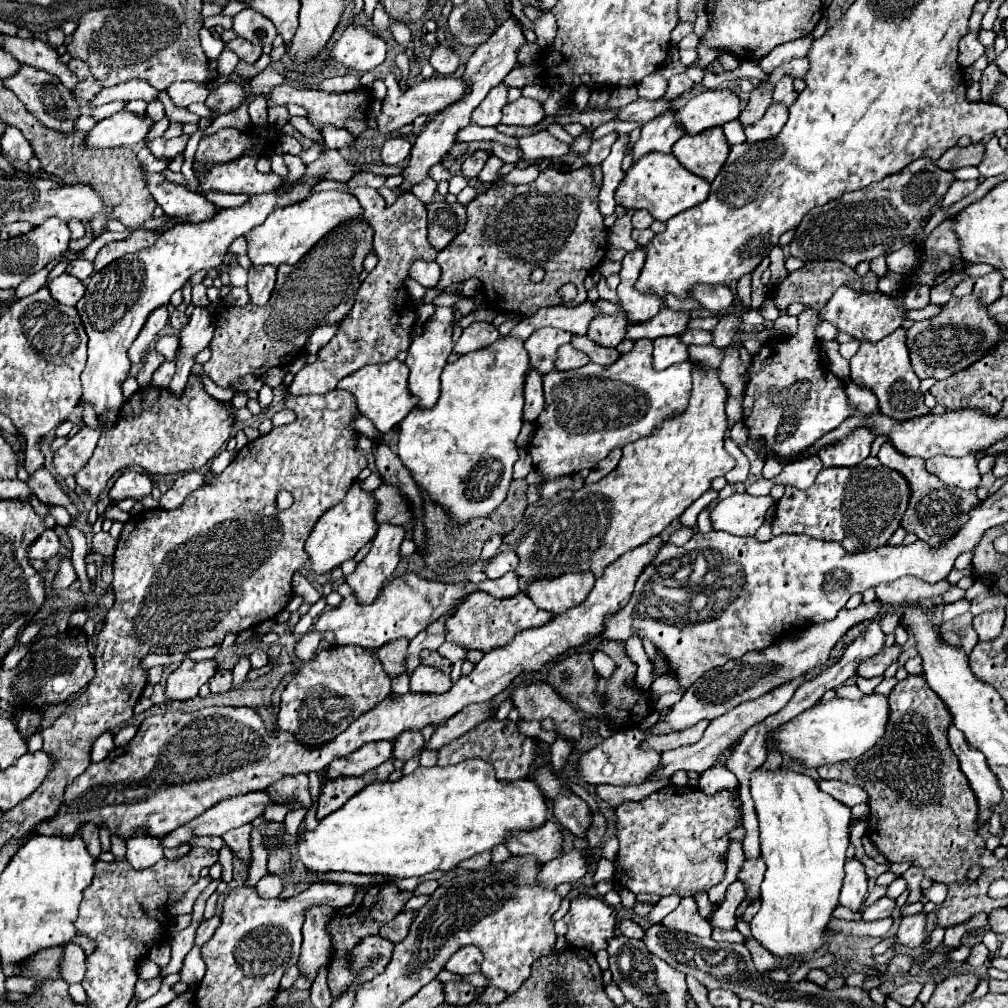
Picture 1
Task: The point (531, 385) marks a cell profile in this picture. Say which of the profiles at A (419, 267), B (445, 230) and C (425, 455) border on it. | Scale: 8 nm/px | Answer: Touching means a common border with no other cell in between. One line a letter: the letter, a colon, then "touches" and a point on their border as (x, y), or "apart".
A: apart
B: apart
C: touches (523, 395)

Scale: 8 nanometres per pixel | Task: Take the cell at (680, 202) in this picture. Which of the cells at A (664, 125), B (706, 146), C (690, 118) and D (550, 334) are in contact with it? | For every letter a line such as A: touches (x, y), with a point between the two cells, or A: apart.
A: touches (652, 151)
B: touches (688, 169)
C: apart
D: apart

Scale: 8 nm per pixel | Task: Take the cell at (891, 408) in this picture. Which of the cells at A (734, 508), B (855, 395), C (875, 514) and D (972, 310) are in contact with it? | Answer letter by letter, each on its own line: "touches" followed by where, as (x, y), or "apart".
A: apart
B: touches (871, 390)
C: apart
D: touches (909, 357)

